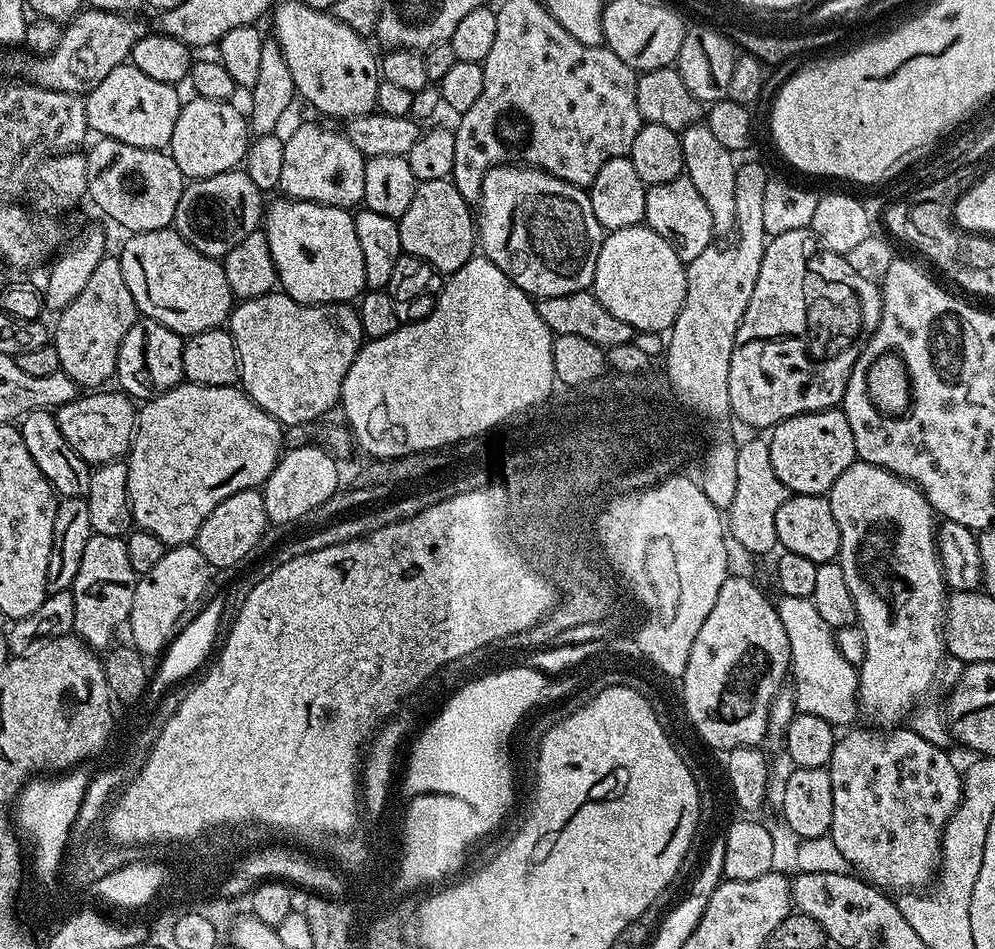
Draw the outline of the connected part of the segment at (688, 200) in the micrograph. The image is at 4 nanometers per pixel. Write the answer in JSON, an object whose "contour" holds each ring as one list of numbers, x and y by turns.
{"contour":[[686,174,648,188,643,223,653,228,662,238,666,238,674,254,678,254,678,258,685,262,698,258,702,250,713,247,714,244,714,218,710,216,710,209,702,194,698,194,694,182,690,182]]}

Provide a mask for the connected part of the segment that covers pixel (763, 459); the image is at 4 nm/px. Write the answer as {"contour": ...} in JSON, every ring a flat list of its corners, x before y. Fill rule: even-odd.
{"contour":[[748,440,737,447,738,487,734,490,734,502,726,510,726,528,731,539,736,540,748,552,760,556,777,547,774,517,778,506,788,499,790,493,786,485,774,474,774,462,770,462,768,440]]}

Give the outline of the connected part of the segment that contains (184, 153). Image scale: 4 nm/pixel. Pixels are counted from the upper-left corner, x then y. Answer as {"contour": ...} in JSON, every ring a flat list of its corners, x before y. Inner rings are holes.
{"contour":[[193,95,192,100,185,99,180,106,178,122,174,122,174,134,170,145,170,153,178,164,179,169,189,181,210,178,214,174,222,174,239,169,244,162,244,155,248,152,250,143,250,124,235,108,235,103,227,100,211,100]]}

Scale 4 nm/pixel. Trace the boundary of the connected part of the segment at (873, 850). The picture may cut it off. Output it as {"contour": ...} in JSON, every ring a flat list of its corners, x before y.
{"contour":[[907,726,891,730,855,728,837,739,827,767,834,793,830,833,834,846,842,850,842,856,863,879,881,890,903,894,927,889,940,871,946,822,964,797,961,769,956,769,945,749,934,746,934,742,926,742,926,738]]}

